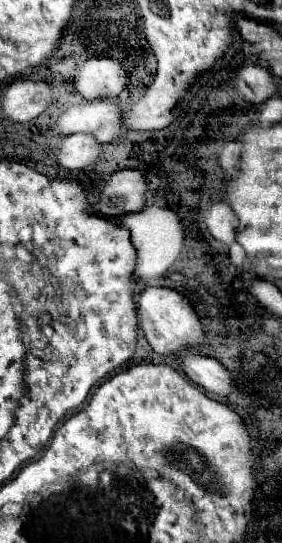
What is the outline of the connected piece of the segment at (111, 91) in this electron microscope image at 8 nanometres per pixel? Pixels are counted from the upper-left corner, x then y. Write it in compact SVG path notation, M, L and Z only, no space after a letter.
M90 58L76 74L74 88L86 100L116 98L128 84L128 72L114 60Z

